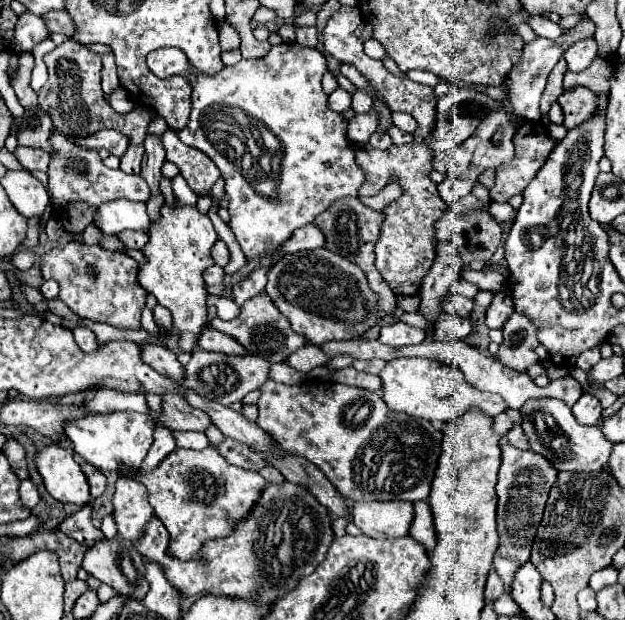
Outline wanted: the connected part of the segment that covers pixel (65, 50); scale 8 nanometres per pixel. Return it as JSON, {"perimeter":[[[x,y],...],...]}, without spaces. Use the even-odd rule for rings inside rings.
{"perimeter":[[[65,41],[63,45],[55,47],[43,57],[49,79],[43,85],[43,89],[37,93],[39,95],[39,105],[51,115],[53,125],[65,133],[67,137],[71,135],[91,135],[93,131],[101,129],[115,129],[123,133],[125,137],[129,135],[131,145],[141,145],[143,149],[143,139],[147,125],[151,123],[149,109],[133,109],[129,115],[119,115],[109,107],[109,103],[103,99],[101,91],[101,55],[89,51],[85,45],[77,41]]]}

